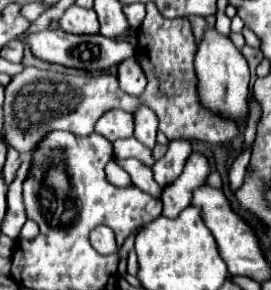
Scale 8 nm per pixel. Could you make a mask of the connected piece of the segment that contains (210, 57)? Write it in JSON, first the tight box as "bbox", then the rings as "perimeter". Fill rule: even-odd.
{"bbox":[195,28,249,122],"perimeter":[[[207,28],[195,56],[195,70],[199,76],[199,98],[209,110],[233,116],[237,122],[247,114],[247,90],[249,90],[249,68],[245,56],[233,46],[229,36],[219,34],[215,28]]]}

